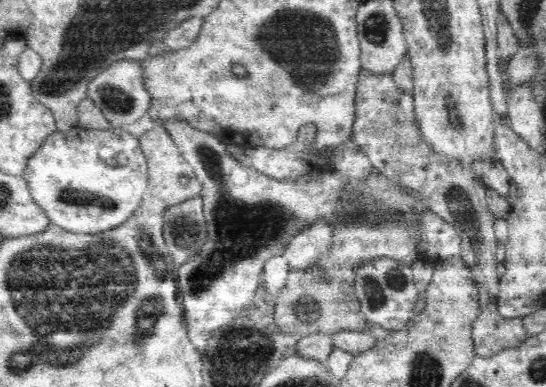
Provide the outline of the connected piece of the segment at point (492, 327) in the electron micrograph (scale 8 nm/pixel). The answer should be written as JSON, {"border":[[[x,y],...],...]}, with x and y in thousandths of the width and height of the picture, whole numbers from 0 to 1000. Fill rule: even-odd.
{"border":[[[899,778],[868,829],[864,860],[874,922],[903,922],[921,902],[951,897],[967,876],[958,822],[921,824],[912,788]]]}

